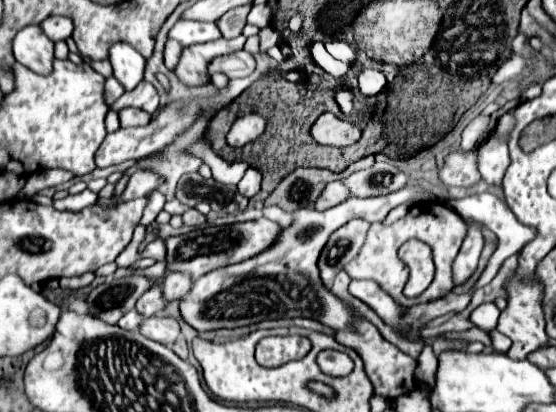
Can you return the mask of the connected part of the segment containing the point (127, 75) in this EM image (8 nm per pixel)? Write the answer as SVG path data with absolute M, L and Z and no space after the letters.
M115 44L109 50L109 62L113 66L113 76L125 90L133 90L143 80L145 58L129 44Z

